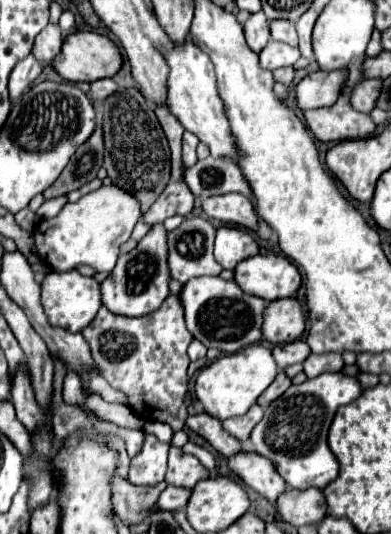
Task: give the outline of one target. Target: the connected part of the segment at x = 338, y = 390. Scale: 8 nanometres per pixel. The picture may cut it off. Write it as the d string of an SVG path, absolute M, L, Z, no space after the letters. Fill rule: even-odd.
M325 372L317 378L305 380L299 386L289 386L283 396L279 396L273 404L269 404L269 408L265 408L261 422L253 428L249 438L251 450L269 458L291 488L305 490L315 486L323 490L339 470L339 462L327 446L331 420L337 408L353 402L359 392L359 382L339 372Z

